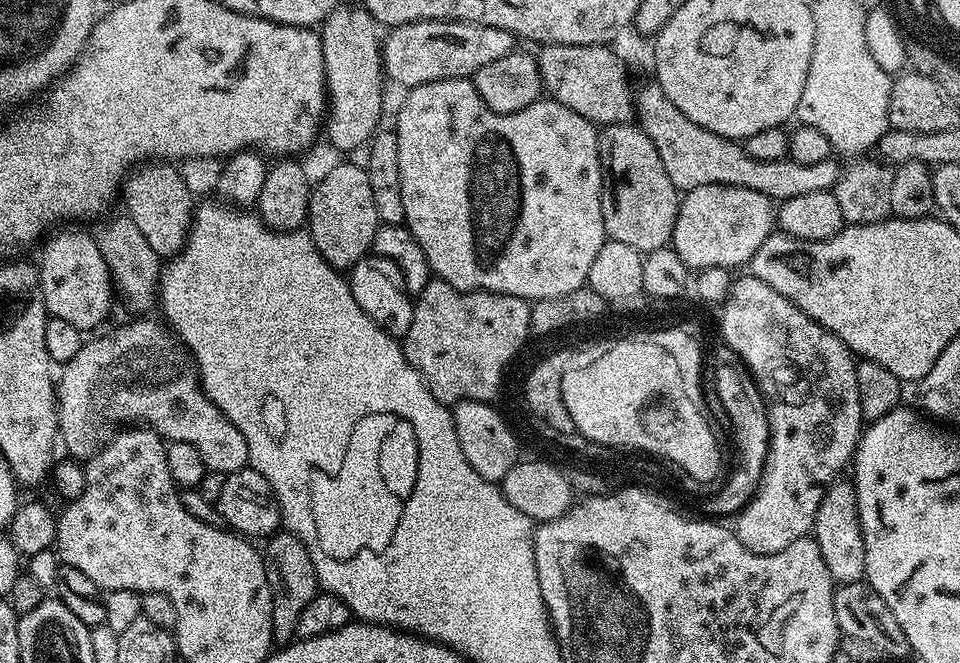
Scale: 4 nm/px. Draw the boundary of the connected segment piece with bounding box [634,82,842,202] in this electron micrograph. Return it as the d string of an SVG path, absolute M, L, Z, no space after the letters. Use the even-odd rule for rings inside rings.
M649 82L635 89L634 92L634 120L638 127L654 142L654 150L658 150L658 158L662 158L662 166L666 166L666 174L670 174L670 182L680 189L681 193L687 194L698 186L710 186L711 184L725 184L726 186L738 186L746 190L758 190L758 194L767 196L773 202L799 198L802 194L814 194L818 190L827 192L835 189L836 181L842 175L841 165L835 164L835 159L829 158L826 162L794 162L787 158L778 162L758 162L758 158L750 158L746 154L743 143L727 140L724 136L714 134L698 122L690 122L670 98L662 90L662 86L655 82Z

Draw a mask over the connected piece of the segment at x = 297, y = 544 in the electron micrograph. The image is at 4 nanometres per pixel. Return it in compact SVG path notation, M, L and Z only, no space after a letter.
M277 531L267 537L265 544L268 545L263 545L262 555L266 566L266 578L270 582L272 601L274 602L274 634L272 638L276 642L288 642L296 636L298 617L302 615L302 610L306 610L306 606L318 591L314 562L310 562L310 550L306 550L304 543L293 532Z

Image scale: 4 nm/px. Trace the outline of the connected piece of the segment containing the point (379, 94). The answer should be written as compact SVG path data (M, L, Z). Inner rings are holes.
M345 6L334 9L324 19L318 35L324 81L328 87L326 136L328 132L329 142L340 152L363 149L381 127L380 115L384 112L386 75L381 29L366 9Z

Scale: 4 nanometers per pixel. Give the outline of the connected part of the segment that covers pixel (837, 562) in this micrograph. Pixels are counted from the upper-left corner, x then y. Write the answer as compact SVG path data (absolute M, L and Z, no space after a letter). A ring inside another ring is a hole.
M837 482L831 484L825 491L822 502L818 506L814 535L818 542L818 550L822 550L826 570L830 570L832 581L837 585L859 584L865 579L866 546L858 518L856 490L851 483Z

